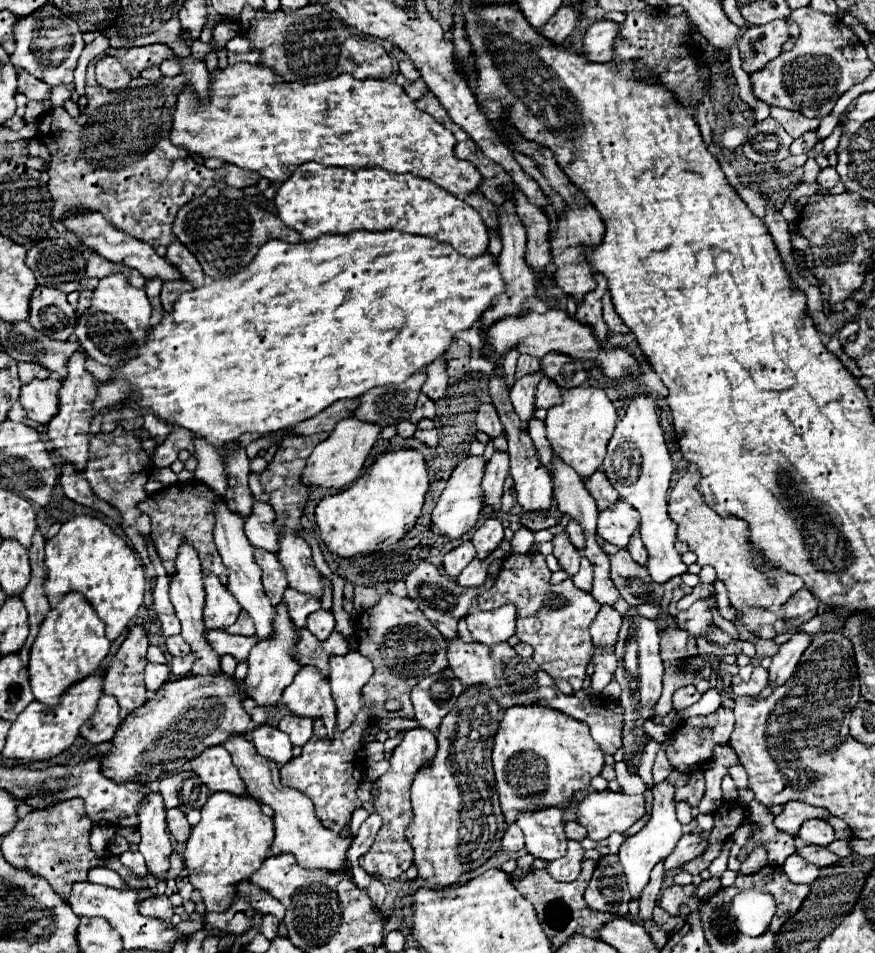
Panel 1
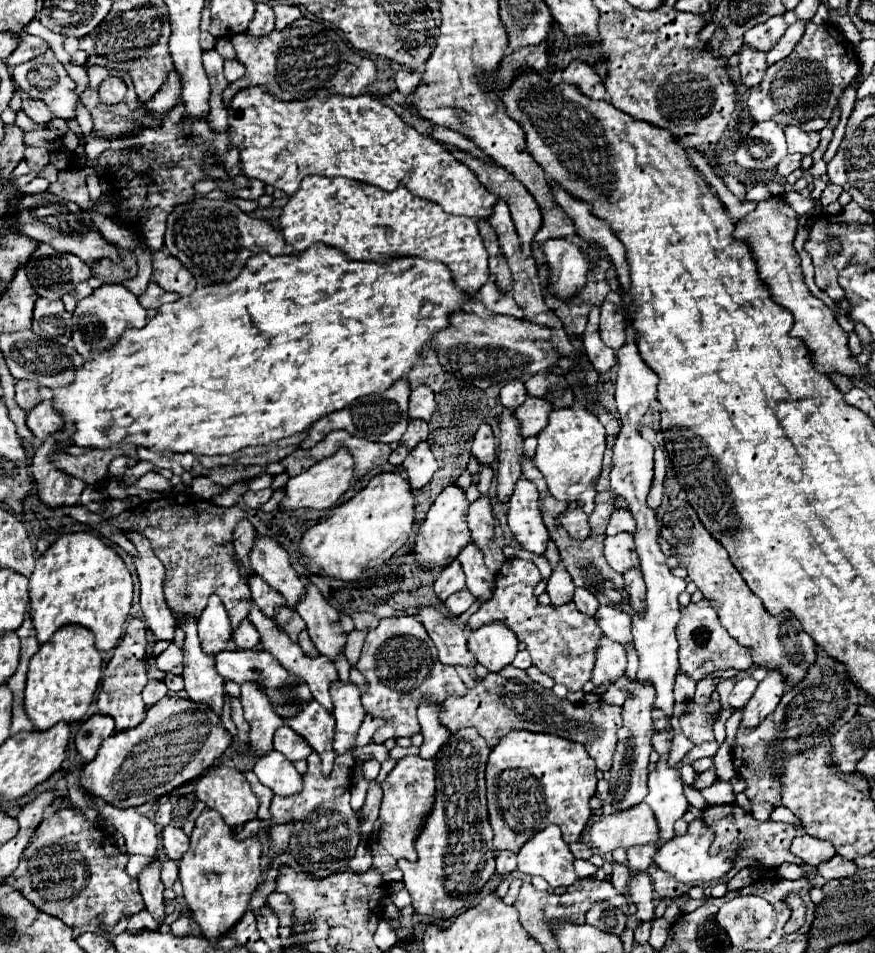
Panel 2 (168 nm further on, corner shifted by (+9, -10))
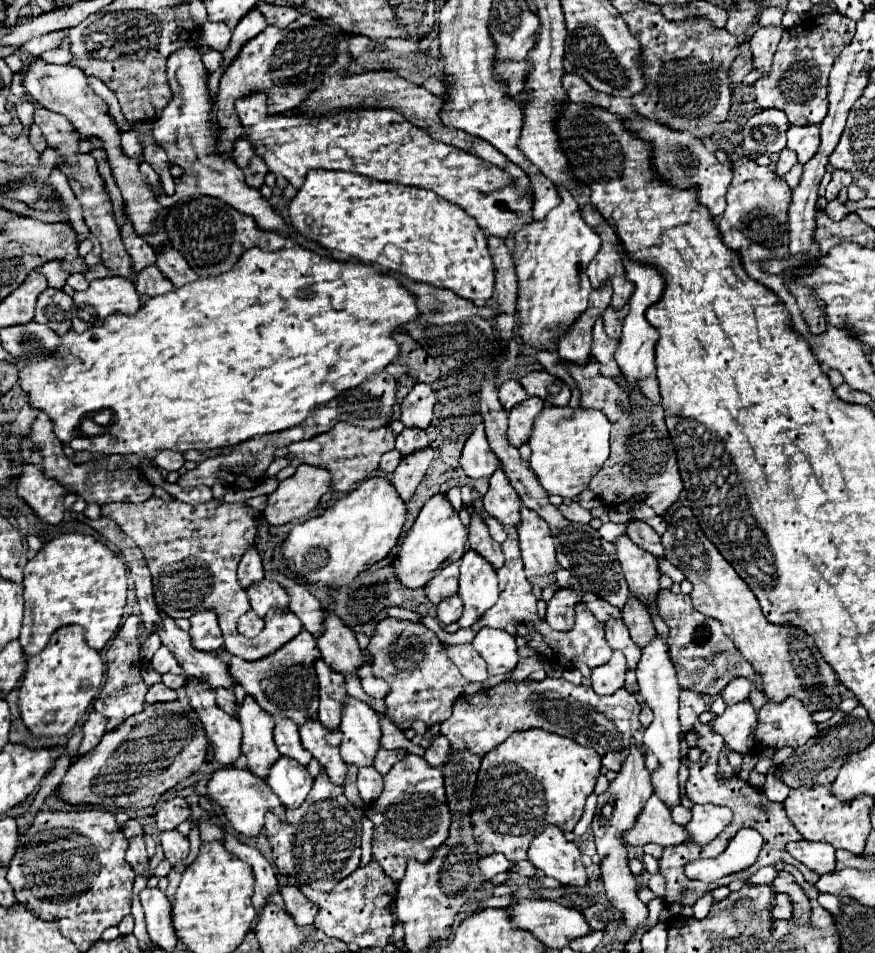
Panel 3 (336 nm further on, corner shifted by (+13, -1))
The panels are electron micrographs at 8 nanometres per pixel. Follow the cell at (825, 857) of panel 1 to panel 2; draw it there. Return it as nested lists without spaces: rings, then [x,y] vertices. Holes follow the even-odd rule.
[[[838,854],[830,860],[830,862],[826,862],[824,866],[818,866],[816,868],[816,872],[822,876],[822,878],[826,878],[826,880],[832,880],[832,878],[850,878],[850,876],[854,876],[856,874],[856,864],[854,862],[850,862],[850,860],[844,860],[844,858],[840,858]]]

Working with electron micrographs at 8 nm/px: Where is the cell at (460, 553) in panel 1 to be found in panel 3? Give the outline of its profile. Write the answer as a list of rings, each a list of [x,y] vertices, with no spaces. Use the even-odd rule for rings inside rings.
[[[458,563],[444,565],[444,569],[440,569],[440,573],[426,585],[426,593],[434,605],[458,593]]]

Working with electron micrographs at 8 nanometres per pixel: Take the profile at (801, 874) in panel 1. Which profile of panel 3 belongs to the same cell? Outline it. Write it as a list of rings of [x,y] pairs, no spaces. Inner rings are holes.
[[[818,893],[818,903],[820,903],[824,909],[828,909],[832,915],[840,913],[840,901],[838,901],[838,897],[834,897],[834,895],[830,895],[830,893]]]

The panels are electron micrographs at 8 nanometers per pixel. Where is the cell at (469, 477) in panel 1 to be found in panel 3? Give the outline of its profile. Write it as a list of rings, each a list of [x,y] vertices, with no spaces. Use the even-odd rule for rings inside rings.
[[[438,493],[438,495],[430,497],[424,503],[424,507],[420,509],[414,525],[410,527],[410,531],[404,537],[404,543],[396,555],[394,567],[396,567],[396,575],[398,575],[400,583],[410,589],[424,587],[444,563],[460,559],[460,555],[466,551],[466,537],[468,537],[468,529],[462,525],[458,511],[450,505],[446,495]]]

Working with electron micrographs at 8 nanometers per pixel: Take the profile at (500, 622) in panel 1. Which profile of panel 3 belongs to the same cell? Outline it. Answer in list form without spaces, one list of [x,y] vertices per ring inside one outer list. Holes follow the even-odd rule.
[[[480,629],[472,641],[474,649],[482,655],[490,675],[502,675],[518,665],[516,639],[502,629]]]

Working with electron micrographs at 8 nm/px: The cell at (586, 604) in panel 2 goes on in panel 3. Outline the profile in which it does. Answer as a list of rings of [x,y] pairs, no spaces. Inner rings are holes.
[[[584,593],[582,595],[582,603],[596,615],[596,619],[598,621],[606,621],[610,615],[612,617],[620,617],[620,609],[616,609],[616,607],[612,607],[610,603],[606,603],[604,599],[600,599],[600,597],[596,597],[594,593]]]

